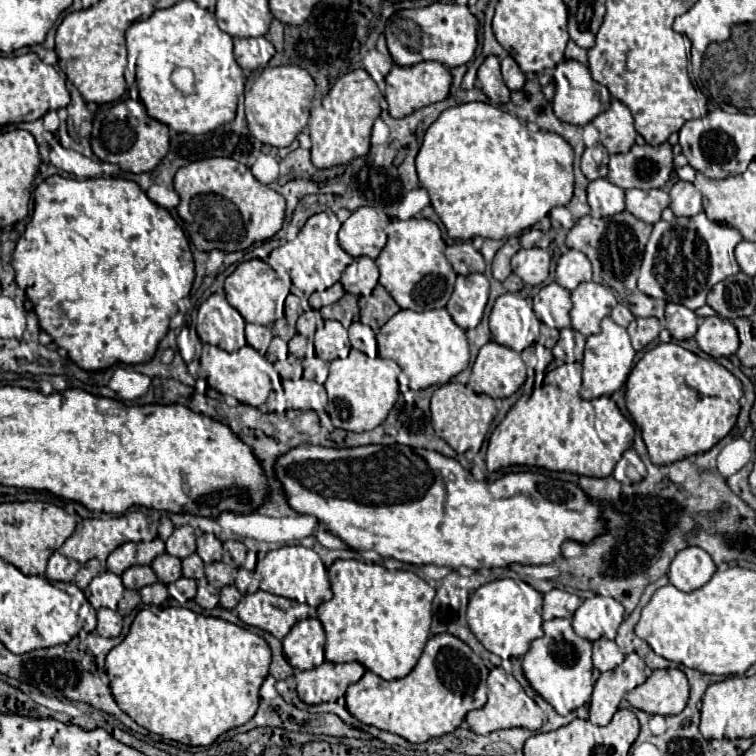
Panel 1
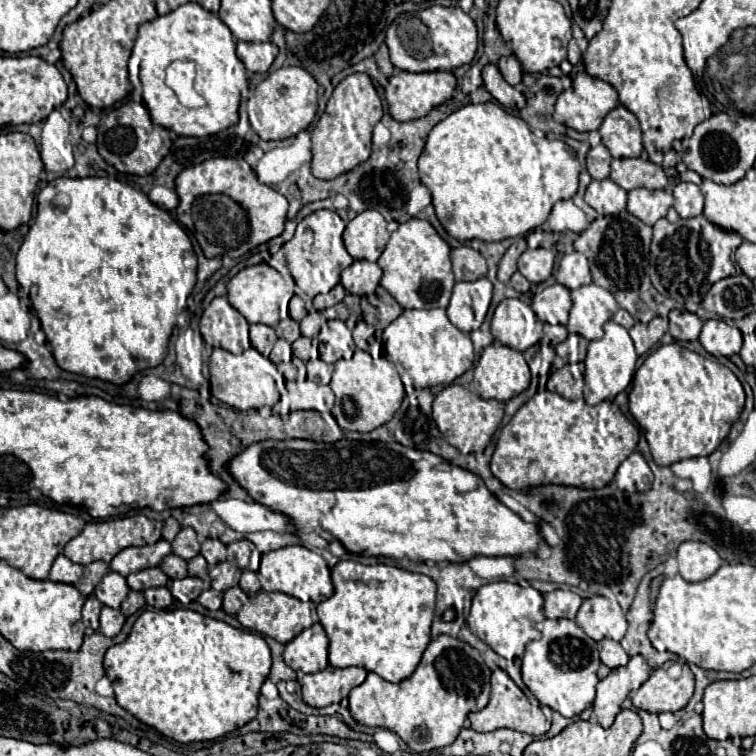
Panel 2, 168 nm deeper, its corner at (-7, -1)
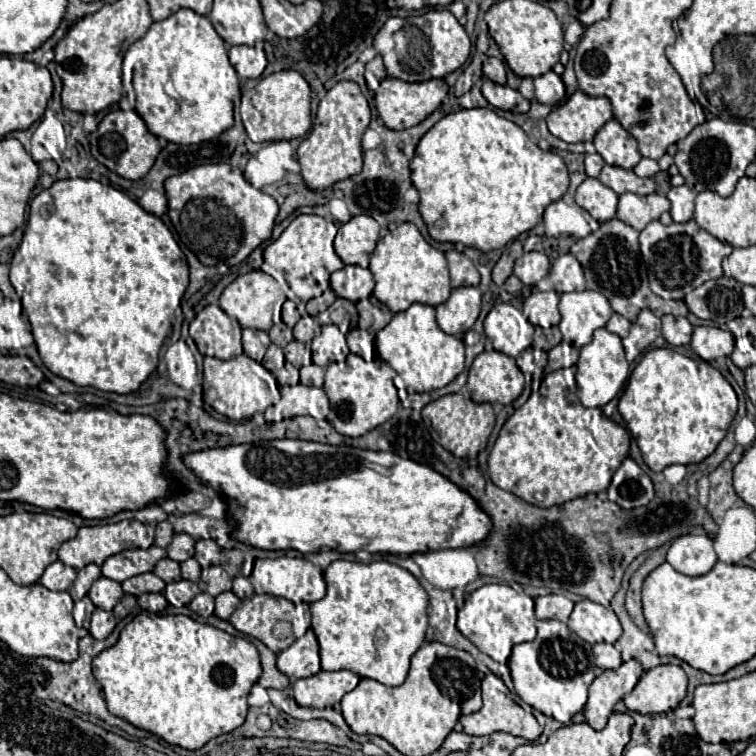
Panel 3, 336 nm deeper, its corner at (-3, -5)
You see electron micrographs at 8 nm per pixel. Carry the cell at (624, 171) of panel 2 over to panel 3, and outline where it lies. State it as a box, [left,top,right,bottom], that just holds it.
[599,165,655,195]

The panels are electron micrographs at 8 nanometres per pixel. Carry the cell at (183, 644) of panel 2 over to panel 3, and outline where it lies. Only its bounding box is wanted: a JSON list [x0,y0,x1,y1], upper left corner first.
[93,613,261,749]

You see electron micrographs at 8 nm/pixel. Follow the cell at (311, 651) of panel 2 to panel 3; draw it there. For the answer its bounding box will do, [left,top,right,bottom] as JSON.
[277,629,321,679]

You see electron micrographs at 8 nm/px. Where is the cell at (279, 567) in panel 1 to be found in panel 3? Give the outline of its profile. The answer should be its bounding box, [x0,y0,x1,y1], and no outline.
[249,557,325,603]

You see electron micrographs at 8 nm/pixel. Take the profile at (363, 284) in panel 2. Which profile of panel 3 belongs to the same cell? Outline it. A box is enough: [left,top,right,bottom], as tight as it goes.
[331,265,373,303]

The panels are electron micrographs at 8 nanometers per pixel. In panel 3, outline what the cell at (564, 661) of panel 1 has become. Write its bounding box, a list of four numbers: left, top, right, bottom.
[509,619,595,725]

